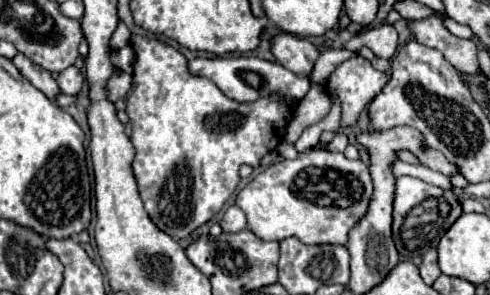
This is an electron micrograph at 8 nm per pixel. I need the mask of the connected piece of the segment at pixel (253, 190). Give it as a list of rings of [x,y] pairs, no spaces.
[[[306,149],[296,159],[282,159],[258,173],[236,197],[236,205],[248,217],[248,229],[262,241],[282,241],[296,237],[306,245],[346,245],[350,229],[368,213],[372,201],[372,177],[370,167],[364,161],[350,161],[344,153],[332,153],[328,149]]]

